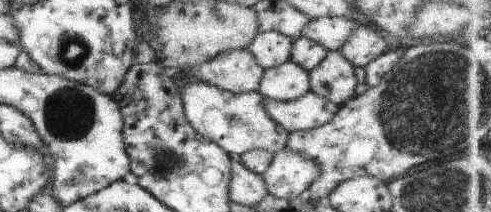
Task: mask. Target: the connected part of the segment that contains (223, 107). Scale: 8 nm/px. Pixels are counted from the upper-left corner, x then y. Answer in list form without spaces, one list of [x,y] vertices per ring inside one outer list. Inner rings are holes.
[[[189,68],[178,69],[173,78],[179,85],[183,99],[187,122],[202,136],[220,146],[230,157],[237,160],[244,152],[263,149],[275,154],[287,144],[289,131],[275,122],[267,112],[264,96],[257,90],[248,93],[233,94],[228,90],[195,81],[186,72]],[[185,72],[185,80],[183,80]]]

